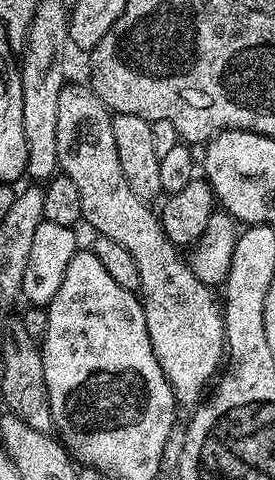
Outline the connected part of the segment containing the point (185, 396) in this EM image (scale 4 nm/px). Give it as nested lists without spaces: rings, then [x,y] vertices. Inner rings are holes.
[[[66,84],[59,95],[59,119],[55,119],[55,147],[59,155],[60,172],[66,173],[75,183],[75,187],[79,187],[79,199],[83,199],[81,215],[84,224],[89,224],[94,229],[94,234],[115,239],[115,243],[125,247],[131,253],[131,259],[135,259],[135,267],[139,267],[139,296],[147,319],[147,335],[151,339],[151,347],[155,351],[159,367],[173,389],[174,402],[178,406],[196,406],[206,392],[205,384],[218,376],[227,353],[222,306],[218,298],[217,301],[213,298],[214,290],[204,285],[191,271],[188,260],[177,254],[180,253],[178,246],[172,245],[167,239],[161,229],[158,214],[154,210],[152,213],[147,202],[137,197],[135,191],[131,191],[131,186],[123,175],[123,167],[119,167],[119,151],[115,151],[111,110],[94,95],[92,88],[82,85]]]

